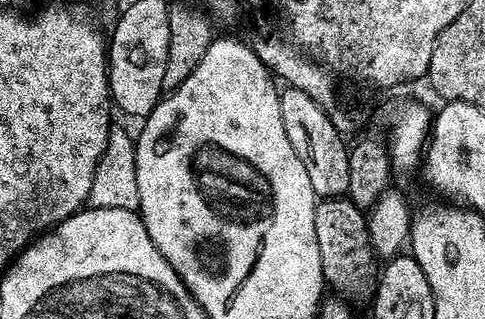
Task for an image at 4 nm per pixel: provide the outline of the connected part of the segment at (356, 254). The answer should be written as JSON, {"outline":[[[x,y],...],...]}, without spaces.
{"outline":[[[344,196],[317,199],[314,234],[318,237],[318,258],[322,258],[322,274],[327,287],[348,302],[371,301],[378,279],[378,257],[372,248],[365,209]]]}

